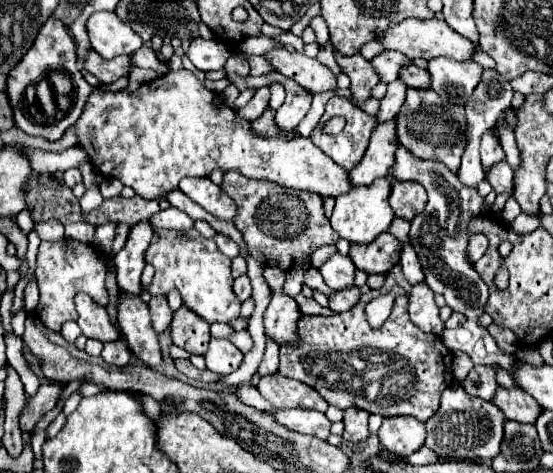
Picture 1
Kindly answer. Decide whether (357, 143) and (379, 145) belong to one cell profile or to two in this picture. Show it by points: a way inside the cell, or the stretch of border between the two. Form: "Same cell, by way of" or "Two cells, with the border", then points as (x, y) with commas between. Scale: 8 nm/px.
Two cells, with the border (348, 170), (351, 170), (352, 166), (355, 166), (356, 162), (363, 158), (376, 126)

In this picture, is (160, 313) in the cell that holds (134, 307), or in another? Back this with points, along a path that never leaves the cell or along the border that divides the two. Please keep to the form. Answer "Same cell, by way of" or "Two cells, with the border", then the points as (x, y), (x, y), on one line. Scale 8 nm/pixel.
Two cells, with the border (148, 303), (149, 311), (151, 314), (151, 325), (152, 328), (155, 330), (155, 333), (158, 334)

